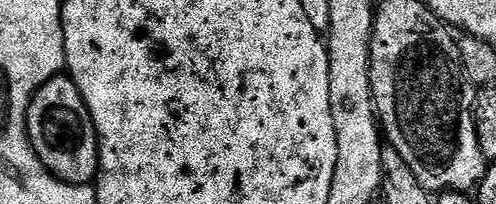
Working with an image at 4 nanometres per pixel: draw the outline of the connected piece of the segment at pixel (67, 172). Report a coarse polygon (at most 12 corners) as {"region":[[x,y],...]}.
{"region":[[70,76],[36,90],[31,147],[49,173],[87,188],[99,137]]}

